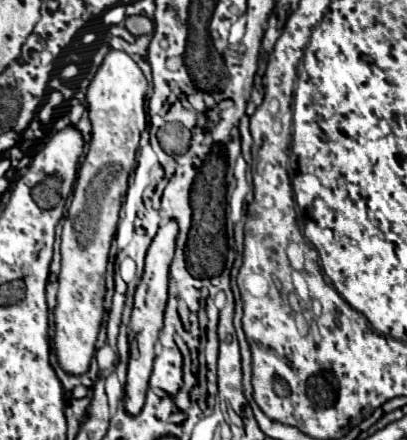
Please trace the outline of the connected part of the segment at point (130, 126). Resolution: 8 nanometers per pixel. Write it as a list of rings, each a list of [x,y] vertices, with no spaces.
[[[109,50],[87,88],[87,112],[91,118],[91,144],[79,168],[73,200],[67,208],[61,234],[61,272],[55,306],[55,348],[59,364],[71,374],[89,370],[97,334],[103,320],[105,266],[111,240],[117,230],[121,202],[128,179],[136,168],[140,134],[147,127],[145,100],[148,83],[133,58],[121,50]]]

